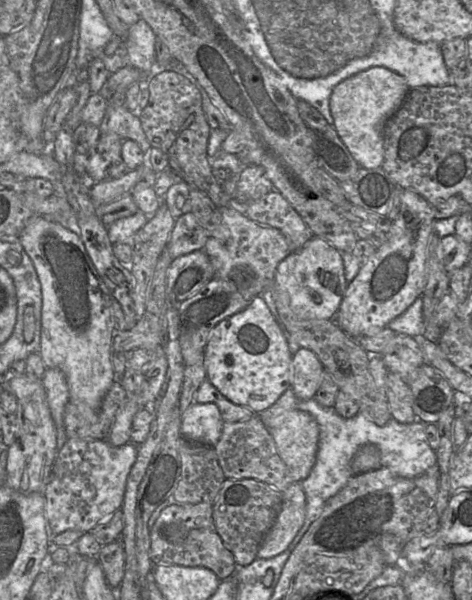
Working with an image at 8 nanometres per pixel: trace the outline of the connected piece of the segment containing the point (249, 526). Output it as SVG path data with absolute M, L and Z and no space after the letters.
M226 479L213 504L213 521L224 544L231 551L238 566L251 564L282 503L282 492L256 479Z

